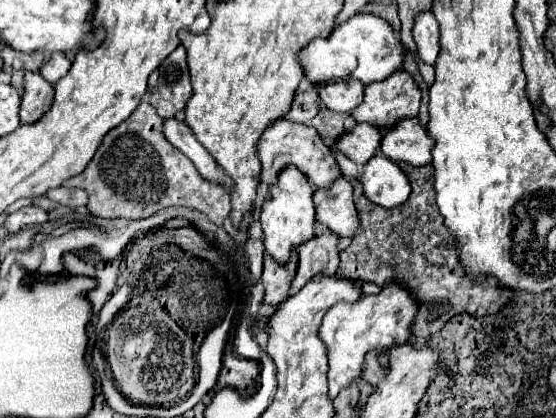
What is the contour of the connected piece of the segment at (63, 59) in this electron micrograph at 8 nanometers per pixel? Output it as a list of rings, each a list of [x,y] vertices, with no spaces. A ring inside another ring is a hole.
[[[57,53],[57,55],[51,55],[51,57],[43,63],[43,67],[41,67],[39,73],[41,73],[49,83],[57,83],[57,79],[61,79],[61,77],[69,71],[69,67],[71,67],[71,59],[69,59],[67,55]]]

